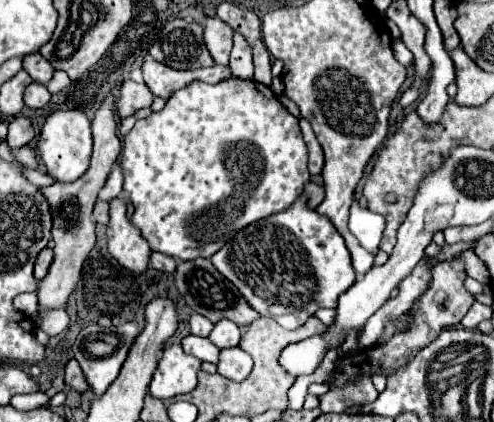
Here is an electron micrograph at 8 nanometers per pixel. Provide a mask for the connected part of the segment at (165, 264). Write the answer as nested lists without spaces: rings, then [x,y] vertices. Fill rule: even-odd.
[[[151,252],[151,268],[163,270],[163,272],[175,272],[177,262],[175,262],[175,258],[171,258],[171,256],[167,256],[167,254]]]

